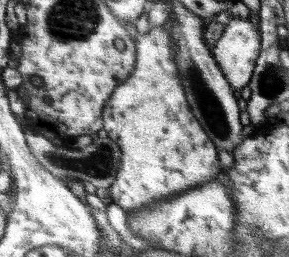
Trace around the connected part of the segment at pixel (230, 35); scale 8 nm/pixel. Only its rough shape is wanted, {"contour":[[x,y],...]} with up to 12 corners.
{"contour":[[250,16],[232,18],[214,57],[238,91],[261,53]]}

